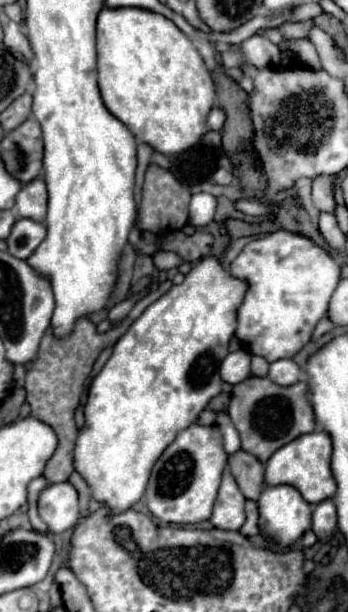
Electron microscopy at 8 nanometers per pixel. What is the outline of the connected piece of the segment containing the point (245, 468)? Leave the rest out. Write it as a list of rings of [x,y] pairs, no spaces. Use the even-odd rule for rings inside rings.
[[[239,449],[237,453],[229,455],[229,467],[231,473],[241,489],[241,493],[247,499],[257,501],[265,483],[263,483],[263,463],[257,461],[257,457],[253,457],[251,453],[245,453],[243,449]]]

